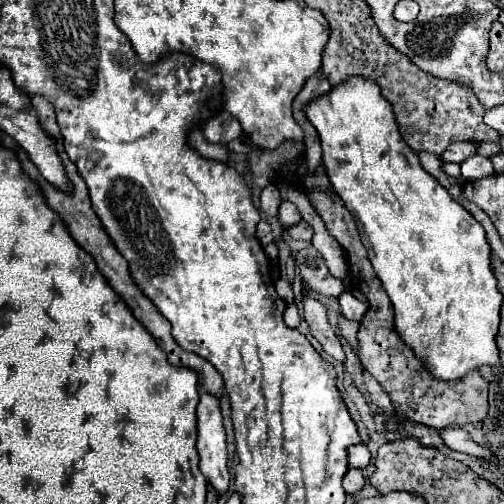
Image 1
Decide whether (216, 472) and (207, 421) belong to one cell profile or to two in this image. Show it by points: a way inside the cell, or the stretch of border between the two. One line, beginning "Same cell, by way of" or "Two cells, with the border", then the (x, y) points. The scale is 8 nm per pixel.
Same cell, by way of (213, 464)

